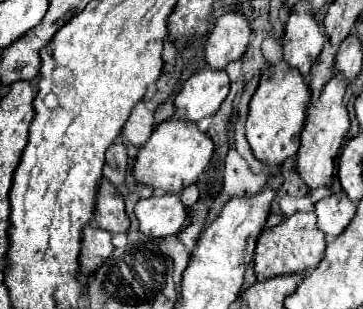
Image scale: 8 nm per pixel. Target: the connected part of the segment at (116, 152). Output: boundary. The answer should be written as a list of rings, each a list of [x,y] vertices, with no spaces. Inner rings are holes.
[[[117,141],[107,151],[107,163],[103,167],[103,177],[119,187],[125,181],[125,173],[127,173],[127,149],[121,141]]]

